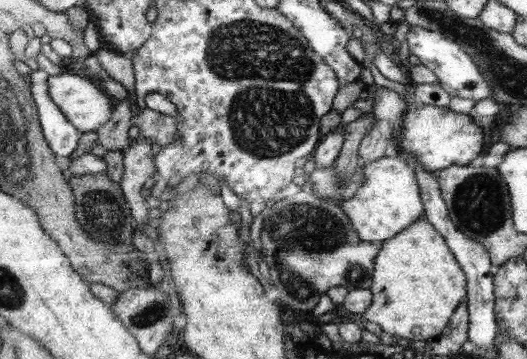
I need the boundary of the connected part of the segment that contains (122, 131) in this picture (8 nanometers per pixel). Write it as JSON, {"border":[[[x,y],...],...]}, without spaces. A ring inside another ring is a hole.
{"border":[[[129,91],[125,100],[117,100],[119,105],[113,109],[109,121],[95,131],[98,135],[98,143],[109,151],[123,153],[128,148],[129,128],[132,126],[131,104],[129,104],[131,98],[136,98],[135,92]]]}

